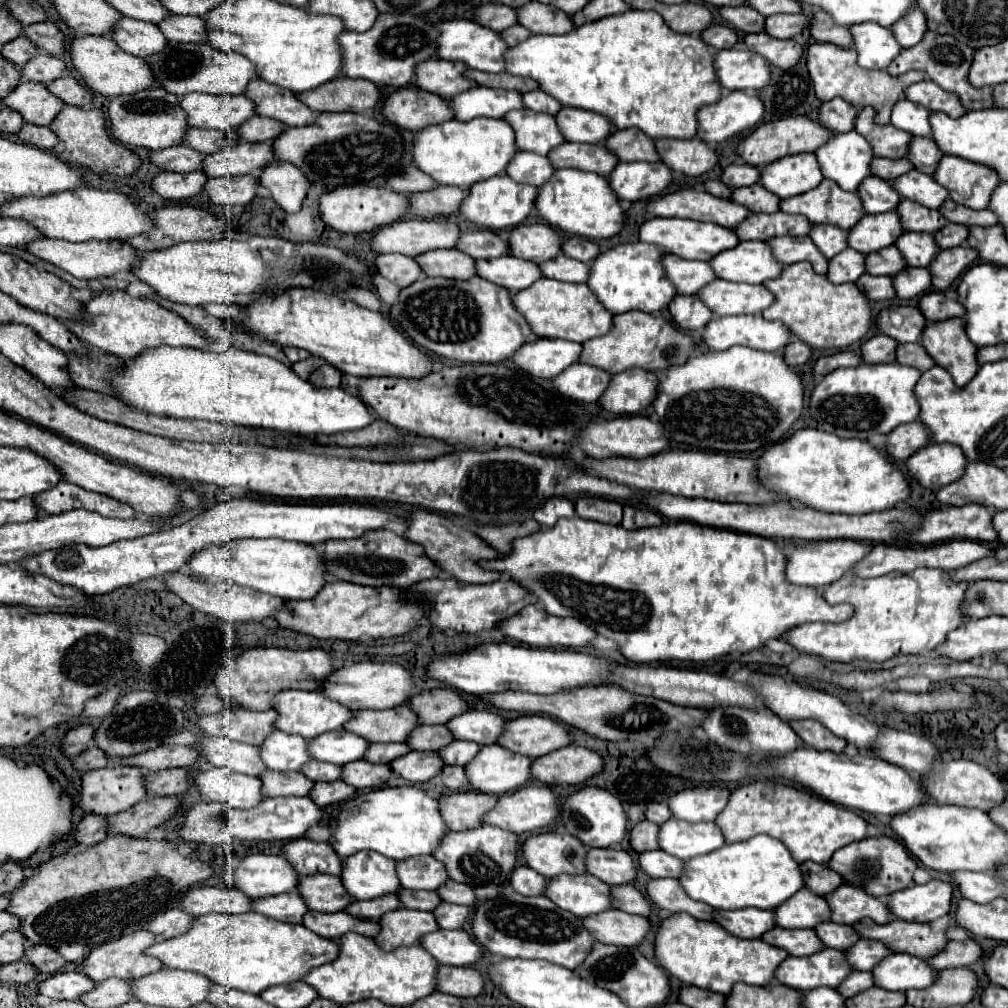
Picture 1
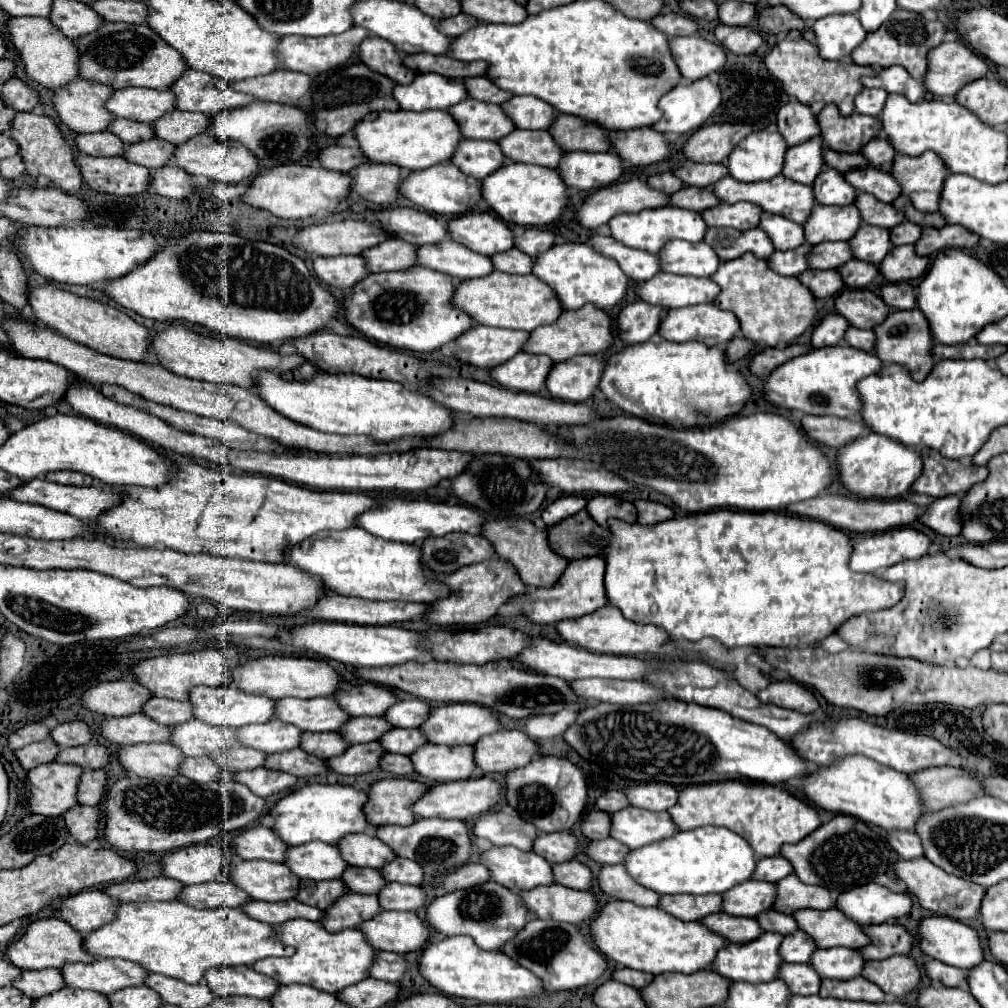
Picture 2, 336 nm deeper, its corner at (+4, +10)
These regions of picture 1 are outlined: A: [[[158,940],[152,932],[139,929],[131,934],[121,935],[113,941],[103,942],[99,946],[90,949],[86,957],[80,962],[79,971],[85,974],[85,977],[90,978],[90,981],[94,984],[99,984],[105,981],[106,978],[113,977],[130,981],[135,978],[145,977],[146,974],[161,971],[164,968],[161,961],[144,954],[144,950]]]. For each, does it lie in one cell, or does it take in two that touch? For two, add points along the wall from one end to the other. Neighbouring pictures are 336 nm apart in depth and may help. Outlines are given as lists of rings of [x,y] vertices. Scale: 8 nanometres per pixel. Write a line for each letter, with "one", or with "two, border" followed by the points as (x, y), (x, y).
A: one

